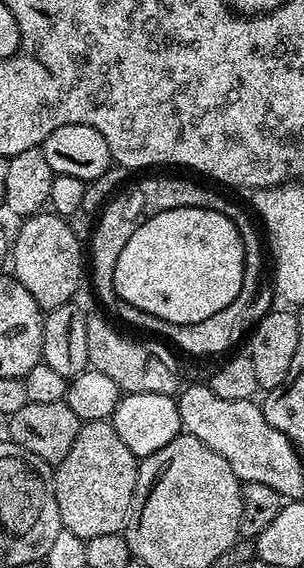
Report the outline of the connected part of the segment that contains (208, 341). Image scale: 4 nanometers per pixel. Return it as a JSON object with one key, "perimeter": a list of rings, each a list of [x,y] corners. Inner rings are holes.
{"perimeter":[[[153,176],[143,178],[133,183],[129,188],[119,193],[103,210],[97,226],[91,236],[91,244],[87,246],[87,256],[91,258],[91,280],[97,292],[98,298],[107,308],[117,307],[117,312],[129,324],[142,328],[145,332],[154,332],[157,336],[166,336],[177,348],[190,352],[193,356],[215,356],[229,349],[239,338],[240,326],[245,318],[251,302],[256,298],[263,274],[263,252],[261,239],[251,220],[252,215],[232,204],[225,196],[216,192],[216,187],[207,188],[193,180],[179,178],[177,176]],[[171,209],[207,209],[215,210],[227,218],[239,230],[239,238],[244,244],[244,274],[243,286],[230,306],[224,307],[211,318],[203,318],[203,322],[195,322],[189,328],[173,328],[175,322],[167,322],[163,318],[155,318],[155,314],[147,314],[130,304],[122,304],[114,289],[115,265],[119,260],[120,251],[127,244],[131,234],[149,218]]]}

